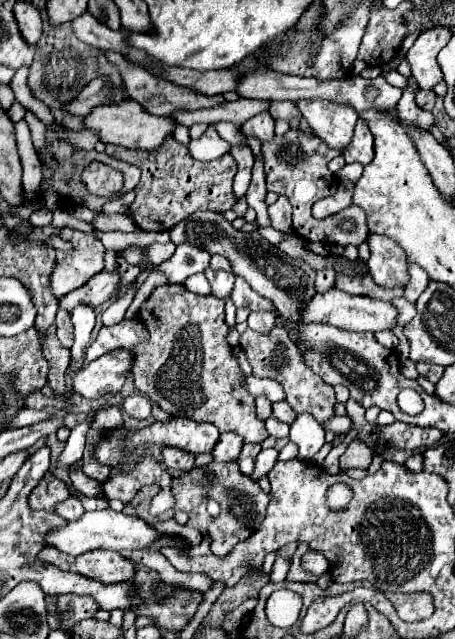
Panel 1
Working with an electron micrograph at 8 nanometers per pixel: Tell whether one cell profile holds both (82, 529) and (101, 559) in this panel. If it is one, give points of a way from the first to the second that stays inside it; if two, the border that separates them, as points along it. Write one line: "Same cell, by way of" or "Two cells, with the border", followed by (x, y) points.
Two cells, with the border (45, 546), (53, 547), (66, 555), (74, 557), (83, 555), (88, 551), (95, 551), (96, 549), (119, 552)

